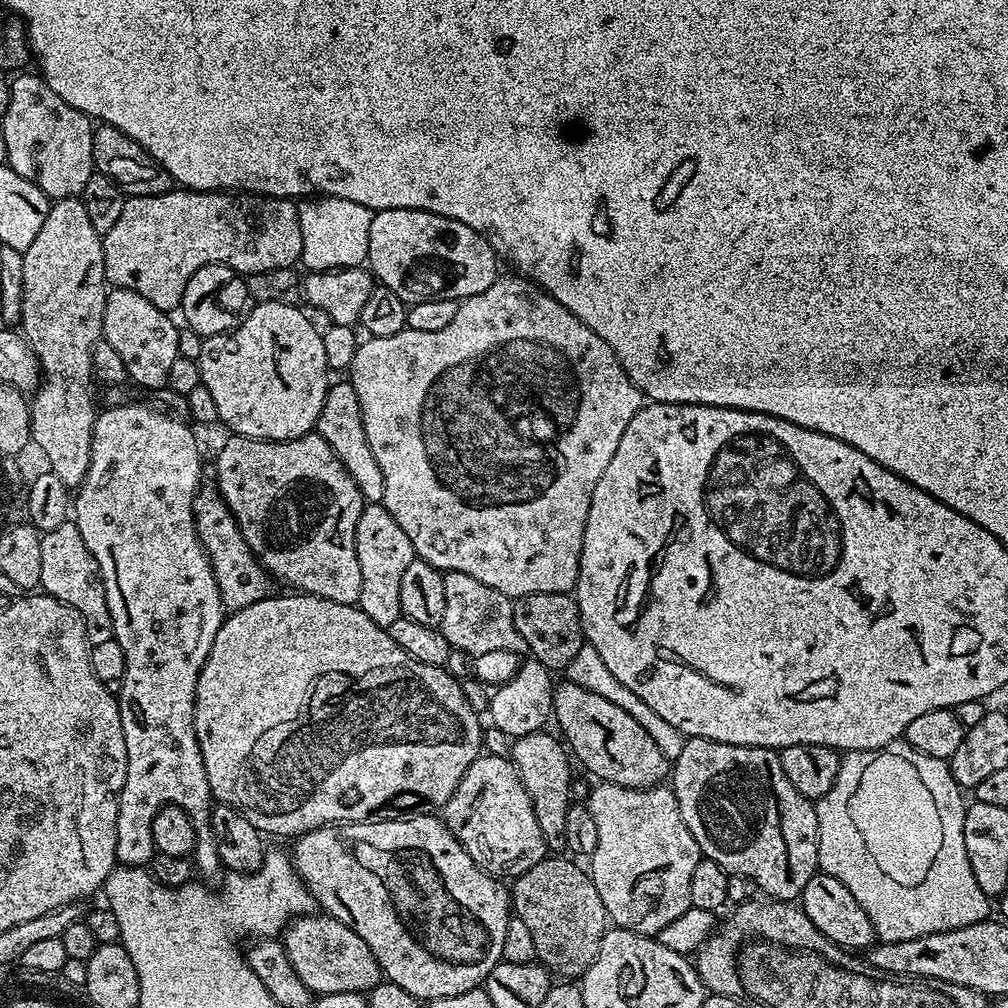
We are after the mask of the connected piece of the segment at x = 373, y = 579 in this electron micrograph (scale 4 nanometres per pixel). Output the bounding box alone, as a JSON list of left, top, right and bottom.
[356,503,417,628]

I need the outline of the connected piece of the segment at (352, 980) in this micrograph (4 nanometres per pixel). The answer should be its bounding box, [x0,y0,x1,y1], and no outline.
[282,914,384,995]

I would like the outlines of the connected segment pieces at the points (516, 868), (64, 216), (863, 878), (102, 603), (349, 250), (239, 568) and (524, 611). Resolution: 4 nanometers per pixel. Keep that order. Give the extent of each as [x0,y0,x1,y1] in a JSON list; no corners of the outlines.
[[442,754,546,878],[19,196,109,490],[818,747,990,940],[40,522,114,645],[298,194,373,272],[192,483,270,609],[512,592,586,670]]

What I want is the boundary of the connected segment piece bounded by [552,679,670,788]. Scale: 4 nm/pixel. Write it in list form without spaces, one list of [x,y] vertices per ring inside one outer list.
[[[567,679],[561,684],[557,683],[554,689],[552,710],[554,724],[556,722],[560,727],[559,735],[562,737],[563,743],[570,749],[575,763],[579,767],[581,764],[590,775],[597,776],[595,778],[597,781],[617,784],[623,788],[654,788],[663,781],[660,780],[663,776],[665,779],[669,775],[670,761],[664,757],[662,750],[658,750],[654,738],[650,738],[650,734],[646,734],[646,730],[642,730],[642,726],[638,722],[634,722],[634,718],[630,718],[630,714],[626,714],[626,710],[614,706],[614,702],[606,702],[606,698]]]

